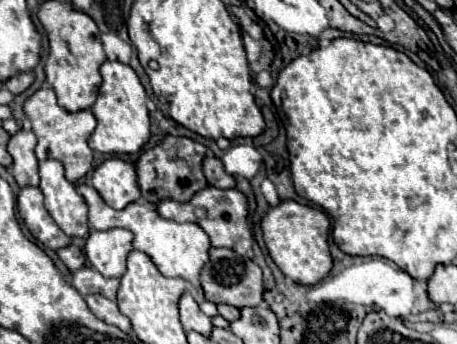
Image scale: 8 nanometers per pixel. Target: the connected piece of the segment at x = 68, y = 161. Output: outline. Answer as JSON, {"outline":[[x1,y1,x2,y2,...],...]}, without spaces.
{"outline":[[41,88,37,90,31,98,25,100,23,112,31,122,31,130,37,136,37,158,39,160,59,160,65,166,65,178,69,182,81,180,93,166,93,150,87,146,89,136,95,130,95,116,91,110,81,110,81,112,67,112,57,104,55,92,51,88]]}

